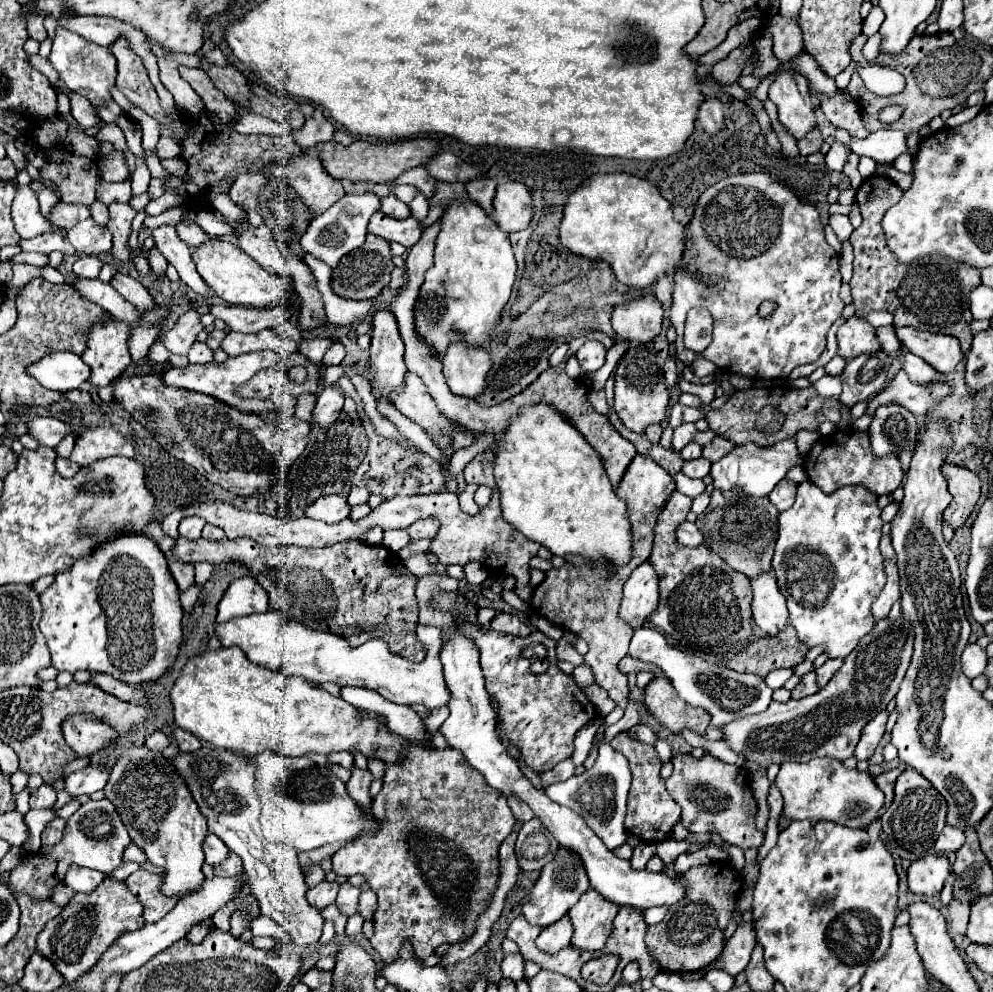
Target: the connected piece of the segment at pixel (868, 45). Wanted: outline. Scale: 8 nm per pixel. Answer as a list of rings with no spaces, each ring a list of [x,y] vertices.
[[[873,34],[871,38],[867,38],[867,42],[865,42],[865,46],[863,46],[863,58],[867,60],[867,62],[871,62],[871,60],[875,60],[877,56],[879,56],[879,42],[881,42],[881,38],[879,38],[879,34]]]

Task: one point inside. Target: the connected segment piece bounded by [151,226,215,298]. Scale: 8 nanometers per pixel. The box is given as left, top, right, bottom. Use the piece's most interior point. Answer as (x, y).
(178, 253)

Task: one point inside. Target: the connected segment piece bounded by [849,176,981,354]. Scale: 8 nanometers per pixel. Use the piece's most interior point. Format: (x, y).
(933, 294)

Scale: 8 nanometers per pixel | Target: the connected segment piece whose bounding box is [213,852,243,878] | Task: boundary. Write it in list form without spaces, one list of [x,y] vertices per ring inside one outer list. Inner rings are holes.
[[[229,854],[227,860],[223,860],[223,864],[219,864],[215,870],[215,876],[221,876],[221,878],[229,878],[229,876],[237,876],[243,872],[241,868],[241,858],[237,854]]]

